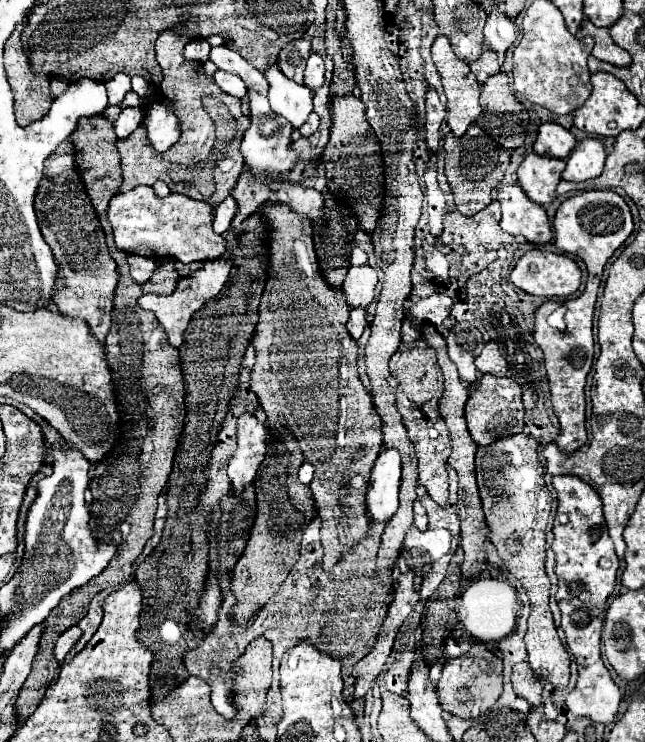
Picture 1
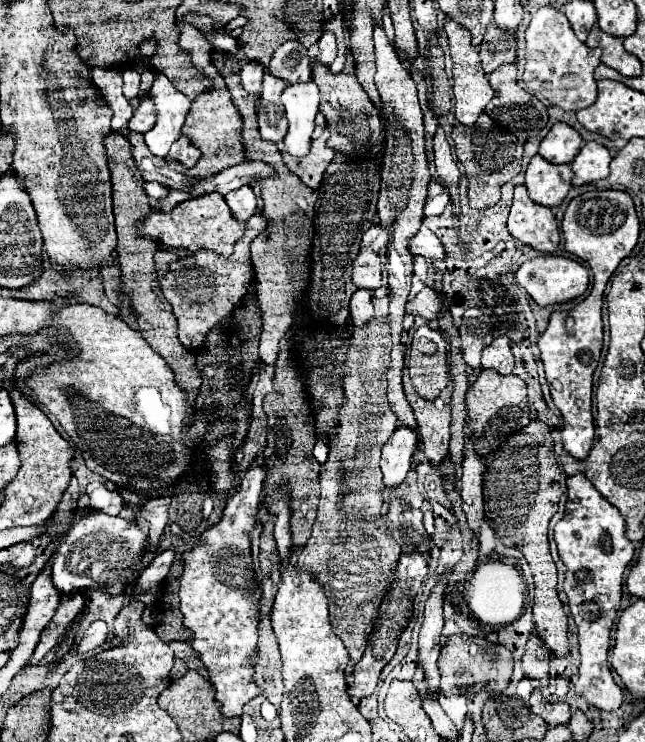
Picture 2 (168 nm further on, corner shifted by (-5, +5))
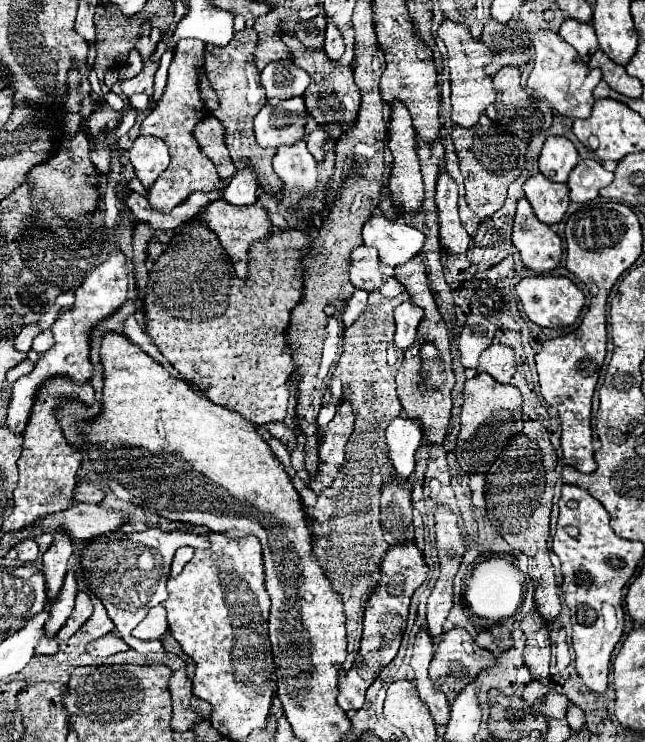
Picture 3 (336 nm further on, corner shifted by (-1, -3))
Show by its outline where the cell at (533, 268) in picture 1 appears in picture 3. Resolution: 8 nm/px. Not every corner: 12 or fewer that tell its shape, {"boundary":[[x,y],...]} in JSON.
{"boundary":[[522,277],[516,295],[540,327],[568,327],[584,293],[568,277]]}

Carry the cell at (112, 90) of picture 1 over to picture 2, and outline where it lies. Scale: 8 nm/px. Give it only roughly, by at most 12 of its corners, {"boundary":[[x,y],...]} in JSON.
{"boundary":[[126,69],[124,97],[140,95],[140,73]]}

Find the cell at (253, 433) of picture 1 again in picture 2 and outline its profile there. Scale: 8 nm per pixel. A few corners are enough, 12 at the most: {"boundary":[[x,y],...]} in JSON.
{"boundary":[[266,471],[182,557],[178,597],[224,717],[254,681],[262,587],[250,535]]}

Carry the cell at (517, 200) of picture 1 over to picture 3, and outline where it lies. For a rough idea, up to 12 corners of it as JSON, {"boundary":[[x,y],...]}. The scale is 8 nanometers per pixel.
{"boundary":[[518,201],[512,243],[534,273],[562,259],[560,237]]}

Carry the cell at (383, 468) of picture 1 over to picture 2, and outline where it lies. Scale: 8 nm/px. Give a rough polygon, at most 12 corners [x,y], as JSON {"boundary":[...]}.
{"boundary":[[406,425],[388,437],[380,461],[384,483],[400,485],[412,467],[418,433]]}

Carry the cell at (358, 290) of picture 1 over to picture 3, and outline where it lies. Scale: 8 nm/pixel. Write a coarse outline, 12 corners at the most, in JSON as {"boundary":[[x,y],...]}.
{"boundary":[[354,249],[348,275],[356,289],[380,289],[376,249]]}

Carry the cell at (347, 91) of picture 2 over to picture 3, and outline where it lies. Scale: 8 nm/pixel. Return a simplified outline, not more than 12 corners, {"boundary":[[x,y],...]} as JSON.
{"boundary":[[280,33],[312,83],[304,93],[320,129],[352,129],[360,89],[350,67]]}

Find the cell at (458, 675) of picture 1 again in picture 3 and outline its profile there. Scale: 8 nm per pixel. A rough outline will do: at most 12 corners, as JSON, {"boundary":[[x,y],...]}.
{"boundary":[[464,629],[440,639],[430,679],[452,701],[496,665]]}

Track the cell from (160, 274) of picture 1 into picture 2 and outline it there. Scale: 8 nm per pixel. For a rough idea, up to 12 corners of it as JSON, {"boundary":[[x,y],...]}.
{"boundary":[[170,251],[156,253],[158,277],[168,273],[168,263],[176,261],[178,255]]}

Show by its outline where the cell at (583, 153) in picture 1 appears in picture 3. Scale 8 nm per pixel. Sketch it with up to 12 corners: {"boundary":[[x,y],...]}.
{"boundary":[[582,159],[570,173],[570,201],[598,197],[614,175]]}

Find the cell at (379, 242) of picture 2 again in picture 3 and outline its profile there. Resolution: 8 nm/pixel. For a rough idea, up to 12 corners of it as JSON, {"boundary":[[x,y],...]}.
{"boundary":[[402,215],[366,221],[364,245],[398,267],[420,255],[424,233]]}

